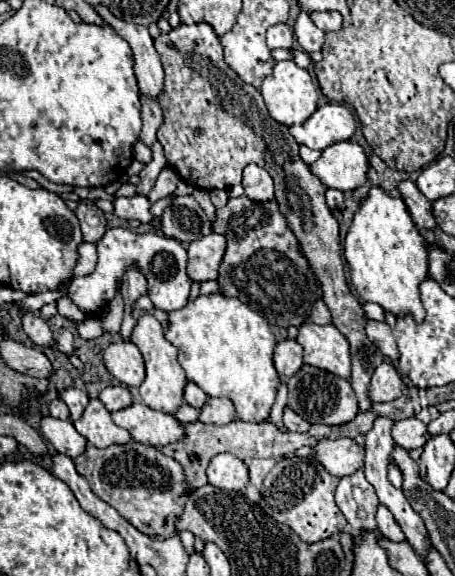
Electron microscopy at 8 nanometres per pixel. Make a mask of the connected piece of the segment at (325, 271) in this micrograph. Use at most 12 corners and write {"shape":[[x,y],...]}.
{"shape":[[208,23],[154,47],[158,143],[182,181],[241,184],[252,161],[348,339],[362,411],[384,361],[350,293],[326,187]]}

